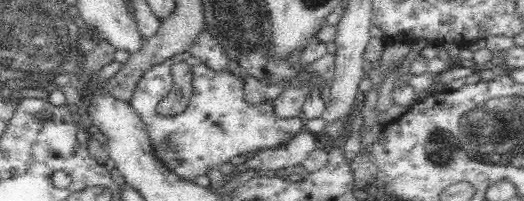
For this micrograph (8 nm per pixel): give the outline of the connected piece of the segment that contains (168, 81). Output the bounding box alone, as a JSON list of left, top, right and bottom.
[128,54,306,180]

